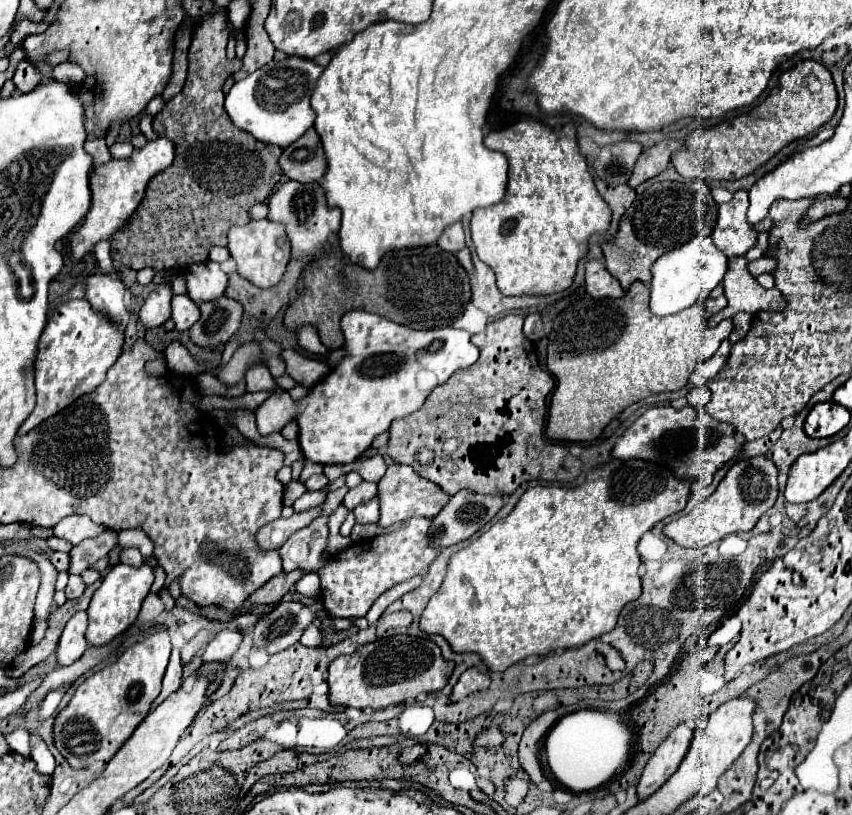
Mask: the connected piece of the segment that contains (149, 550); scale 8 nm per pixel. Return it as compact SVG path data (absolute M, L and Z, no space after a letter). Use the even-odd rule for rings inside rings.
M139 529L121 531L119 533L119 545L123 545L123 547L137 547L143 557L153 555L153 541L147 537L145 531L139 531Z

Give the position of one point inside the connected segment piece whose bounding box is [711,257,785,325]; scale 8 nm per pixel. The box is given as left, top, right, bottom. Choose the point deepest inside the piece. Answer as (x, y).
(743, 292)

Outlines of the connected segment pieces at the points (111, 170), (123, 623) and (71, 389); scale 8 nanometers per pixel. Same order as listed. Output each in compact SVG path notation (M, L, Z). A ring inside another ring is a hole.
M159 137L159 139L147 141L141 149L133 149L129 159L111 159L105 165L93 167L91 177L89 177L93 203L91 203L91 209L85 215L83 223L69 235L71 255L75 259L81 259L87 251L91 251L91 247L97 241L109 239L133 215L133 211L141 203L149 177L167 169L173 163L173 157L175 157L173 143L165 137Z
M143 563L141 567L129 567L129 565L115 565L105 577L101 587L95 591L87 615L89 615L89 629L87 629L87 643L93 647L105 645L109 641L113 641L117 635L121 635L127 627L131 627L139 615L141 603L147 597L151 583L153 583L155 575L153 569Z
M71 299L59 305L39 339L39 355L35 361L35 387L37 387L37 405L27 421L19 427L19 435L29 433L33 427L53 417L67 405L71 405L77 397L91 393L103 381L107 371L115 365L121 355L125 341L125 333L117 323L111 323L109 317L93 311L89 301Z

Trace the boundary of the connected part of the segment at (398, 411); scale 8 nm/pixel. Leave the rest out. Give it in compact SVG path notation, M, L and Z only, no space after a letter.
M363 309L347 311L341 317L341 331L345 337L345 345L343 345L345 357L335 365L335 369L327 377L323 377L317 385L313 385L307 391L307 395L299 401L293 401L289 393L283 391L271 395L255 411L257 429L261 435L281 431L289 421L297 421L299 445L305 459L323 465L355 461L365 449L369 449L371 441L377 435L389 429L389 425L395 419L403 419L413 411L417 411L437 385L443 385L455 371L471 367L479 357L479 349L471 343L471 335L467 331L455 327L415 331Z

